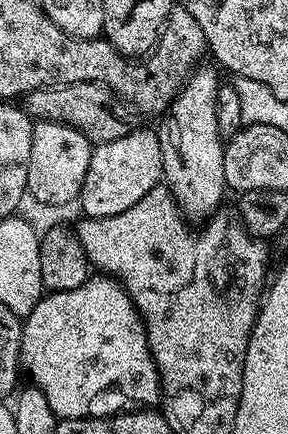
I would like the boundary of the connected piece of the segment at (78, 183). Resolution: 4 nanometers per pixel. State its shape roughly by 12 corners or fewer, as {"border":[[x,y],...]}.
{"border":[[39,119],[26,191],[79,199],[92,145],[79,128]]}

